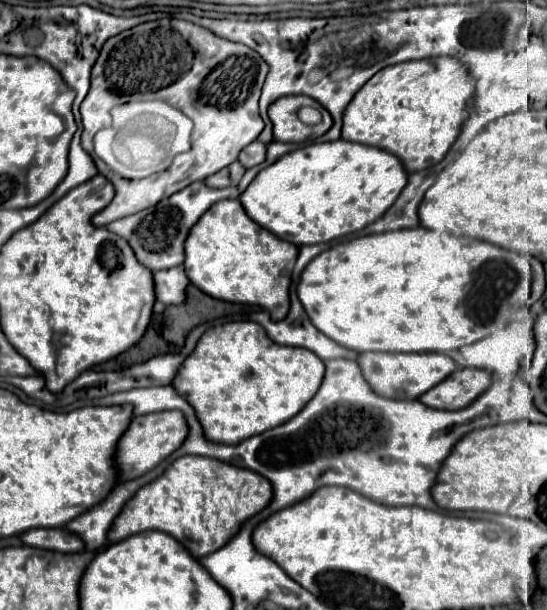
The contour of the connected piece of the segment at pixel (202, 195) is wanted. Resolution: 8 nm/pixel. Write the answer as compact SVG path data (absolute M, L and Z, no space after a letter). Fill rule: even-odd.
M197 181L197 183L191 183L189 187L173 193L171 197L159 201L157 205L149 207L147 211L113 221L111 225L107 225L107 229L125 237L129 241L129 245L135 249L139 263L143 263L147 269L151 269L151 271L171 269L185 261L185 239L187 239L191 227L199 221L199 217L213 203L217 203L221 199L237 199L237 197L239 197L237 187L211 189L203 181Z

